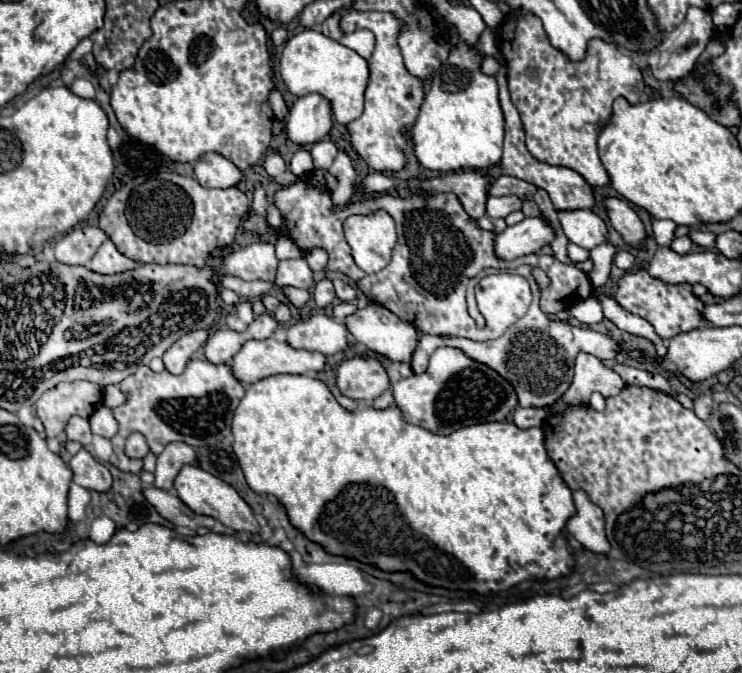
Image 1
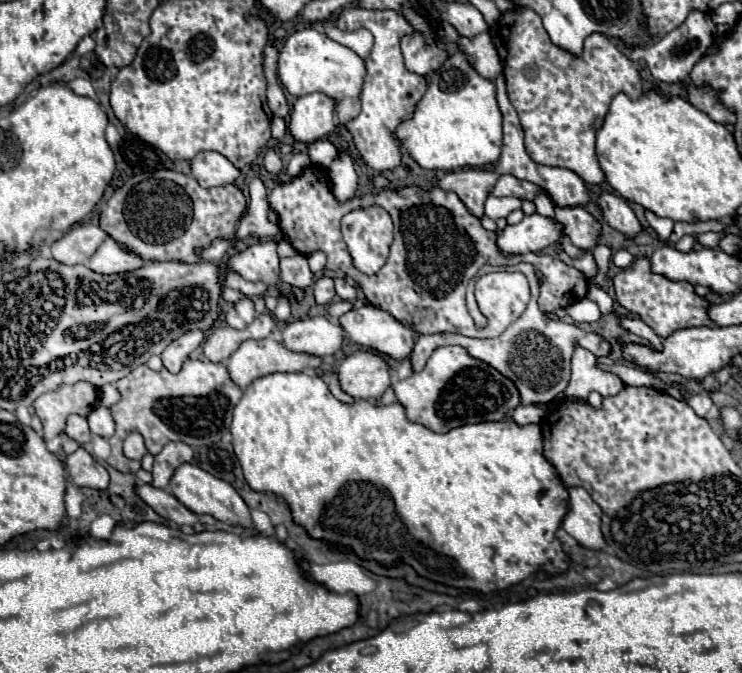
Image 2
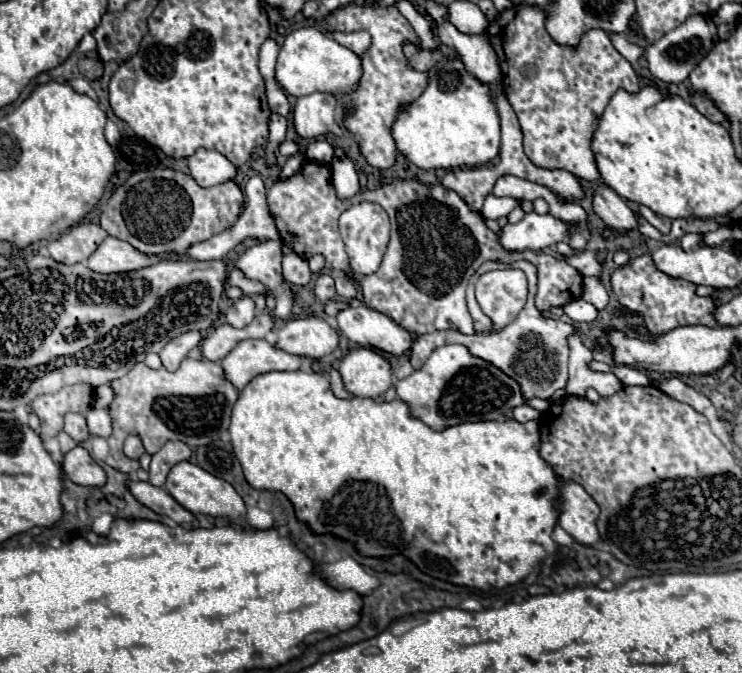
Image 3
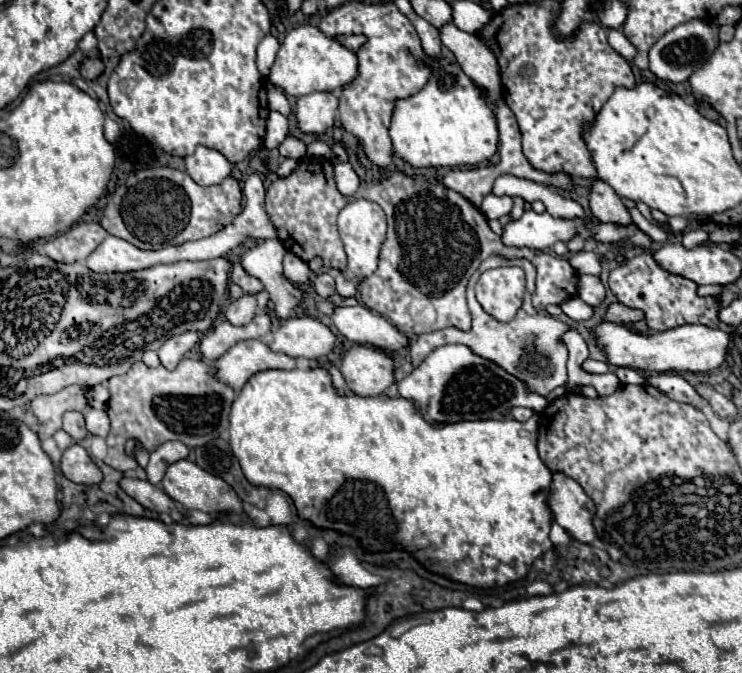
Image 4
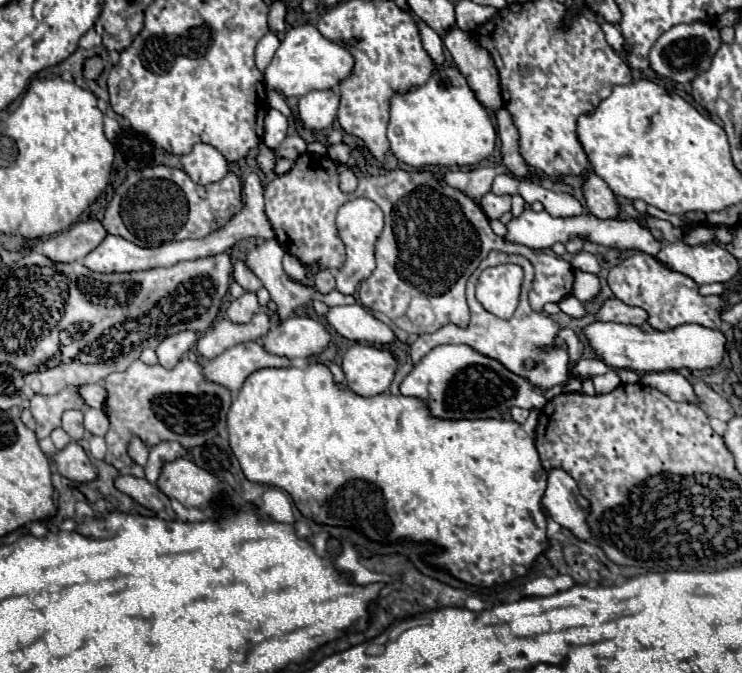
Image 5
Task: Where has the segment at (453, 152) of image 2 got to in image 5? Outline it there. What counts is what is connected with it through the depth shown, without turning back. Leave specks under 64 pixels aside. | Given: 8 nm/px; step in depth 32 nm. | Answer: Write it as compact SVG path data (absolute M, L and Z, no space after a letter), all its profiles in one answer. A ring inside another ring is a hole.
M444 66L434 72L426 84L390 98L388 142L390 152L414 168L430 164L448 168L472 166L492 154L496 130L488 118L488 110L476 100L458 68Z

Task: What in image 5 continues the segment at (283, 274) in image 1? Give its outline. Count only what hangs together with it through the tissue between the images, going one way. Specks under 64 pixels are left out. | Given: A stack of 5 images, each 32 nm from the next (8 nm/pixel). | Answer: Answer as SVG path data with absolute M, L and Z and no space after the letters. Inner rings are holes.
M284 254L284 272L286 272L292 280L298 280L298 282L306 280L306 266L304 266L298 258L294 258L294 256L290 256L290 254Z

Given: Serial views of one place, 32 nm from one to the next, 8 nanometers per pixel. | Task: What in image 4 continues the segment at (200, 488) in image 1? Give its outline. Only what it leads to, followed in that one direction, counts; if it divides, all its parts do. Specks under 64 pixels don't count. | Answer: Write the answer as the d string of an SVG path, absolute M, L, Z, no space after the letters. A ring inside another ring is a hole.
M178 460L170 464L164 472L160 486L172 500L180 502L188 510L194 508L202 512L238 512L238 514L242 512L240 500L234 494L234 490L224 480L218 480L218 476L210 476L210 472L198 468L192 460Z

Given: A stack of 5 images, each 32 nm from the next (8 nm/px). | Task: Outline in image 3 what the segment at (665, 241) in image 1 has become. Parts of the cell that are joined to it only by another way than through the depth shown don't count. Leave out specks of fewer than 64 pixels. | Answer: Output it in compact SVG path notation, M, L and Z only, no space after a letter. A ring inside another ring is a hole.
M640 206L640 214L652 224L652 226L656 226L660 232L664 232L664 234L668 234L670 232L670 220L668 218L658 218L650 208L646 208L646 206Z

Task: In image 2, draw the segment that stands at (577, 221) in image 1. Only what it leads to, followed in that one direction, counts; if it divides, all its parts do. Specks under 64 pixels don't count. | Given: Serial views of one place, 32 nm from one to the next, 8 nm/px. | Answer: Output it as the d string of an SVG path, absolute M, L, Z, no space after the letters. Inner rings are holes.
M554 204L554 218L558 222L564 224L566 236L570 238L570 242L580 248L580 250L588 250L594 246L596 236L598 236L598 224L594 222L594 218L582 208L558 208Z

